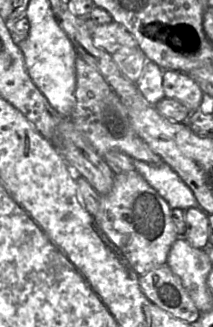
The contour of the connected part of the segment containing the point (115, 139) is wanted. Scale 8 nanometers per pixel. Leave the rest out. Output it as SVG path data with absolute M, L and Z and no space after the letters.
M80 56L75 61L75 107L69 119L85 136L96 152L103 156L109 151L120 151L133 159L150 165L160 165L162 158L133 129L127 109L103 76Z

